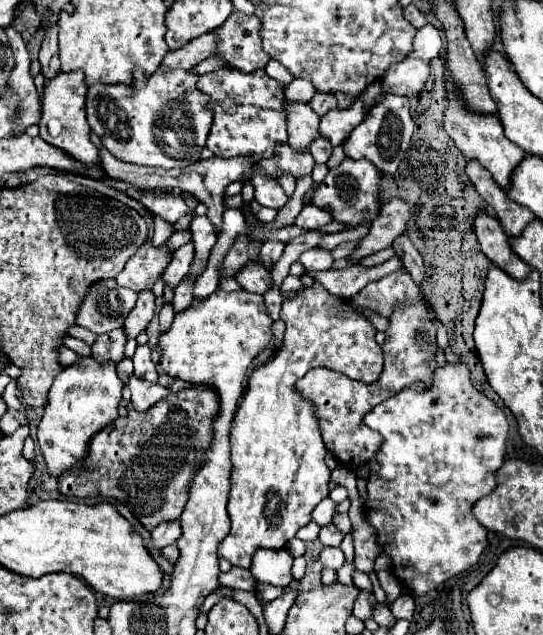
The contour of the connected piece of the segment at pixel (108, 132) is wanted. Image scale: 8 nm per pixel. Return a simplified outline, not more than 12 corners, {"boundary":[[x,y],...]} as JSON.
{"boundary":[[190,70],[94,84],[90,128],[118,160],[198,162],[212,126]]}

